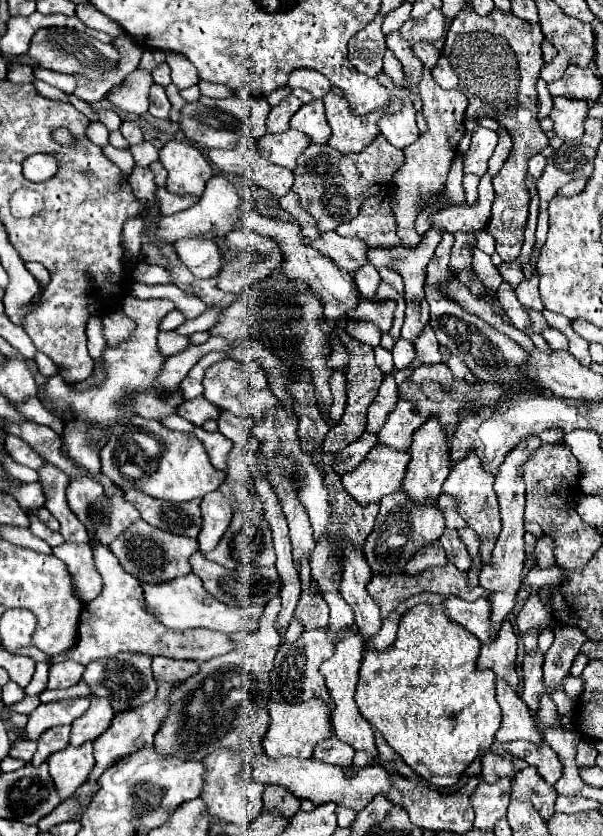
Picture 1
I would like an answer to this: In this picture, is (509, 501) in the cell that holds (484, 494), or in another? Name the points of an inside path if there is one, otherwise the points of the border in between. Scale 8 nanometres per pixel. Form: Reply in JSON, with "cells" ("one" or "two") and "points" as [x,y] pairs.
{"cells":"two","points":[[483,563],[490,561],[492,550],[495,548],[502,527],[501,512],[493,483],[495,475]]}

